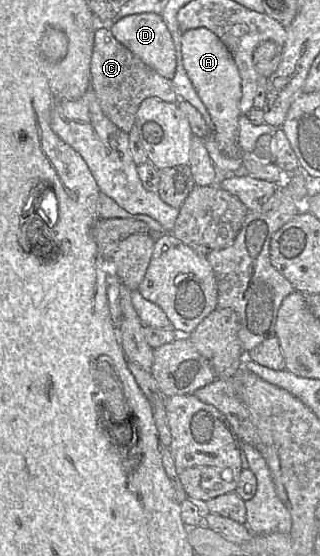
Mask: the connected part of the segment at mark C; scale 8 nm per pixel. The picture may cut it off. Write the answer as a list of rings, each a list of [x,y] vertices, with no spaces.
[[[98,25],[94,32],[90,88],[97,96],[104,114],[119,129],[129,133],[134,127],[136,112],[146,98],[153,97],[168,103],[177,103],[181,99],[172,80],[157,74],[120,44],[111,34],[109,26]]]

